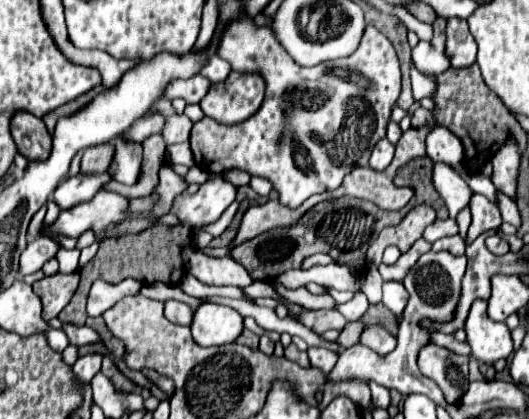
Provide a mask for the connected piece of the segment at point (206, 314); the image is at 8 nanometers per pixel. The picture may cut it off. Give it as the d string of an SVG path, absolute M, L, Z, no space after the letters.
M201 304L193 310L191 336L199 346L223 346L239 338L243 318L237 310L219 304Z

